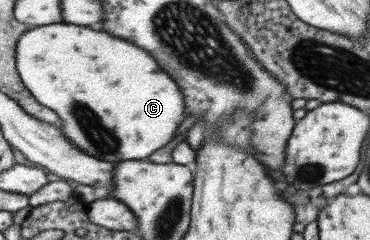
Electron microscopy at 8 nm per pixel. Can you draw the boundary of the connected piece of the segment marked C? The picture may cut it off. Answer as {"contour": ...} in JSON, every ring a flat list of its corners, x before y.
{"contour":[[65,22,29,27,18,40,16,69,37,102,57,112,63,122,60,126,63,135,75,147,102,161,119,163,151,156,175,138,185,118,185,96,177,82,159,68,157,60,133,42,101,31,99,27]]}

